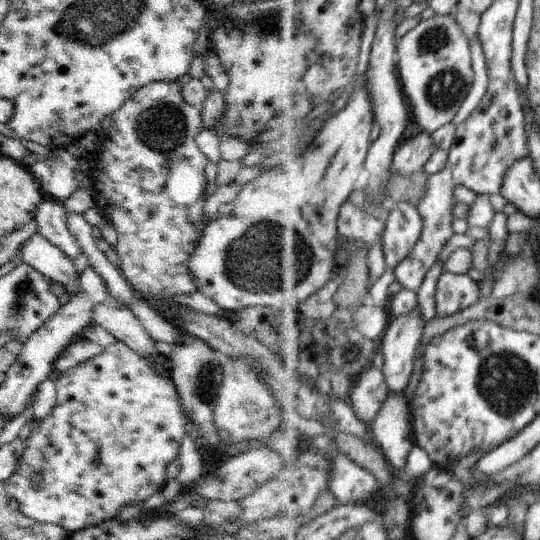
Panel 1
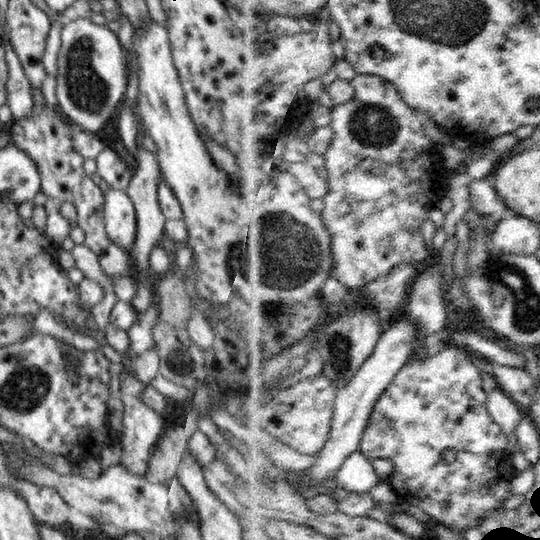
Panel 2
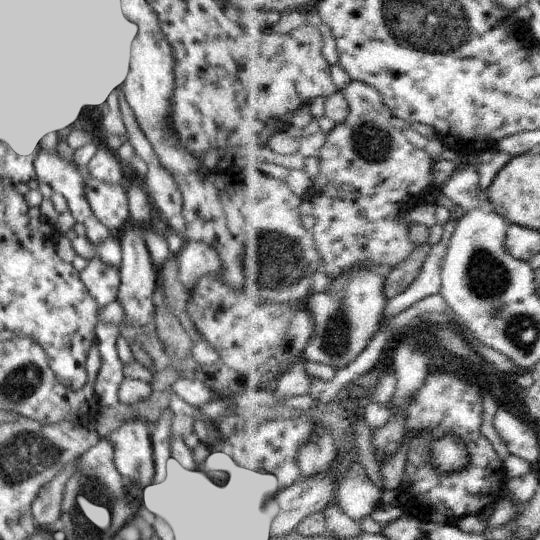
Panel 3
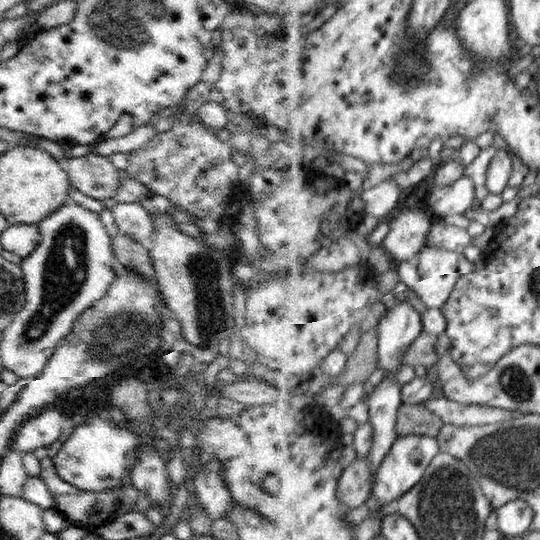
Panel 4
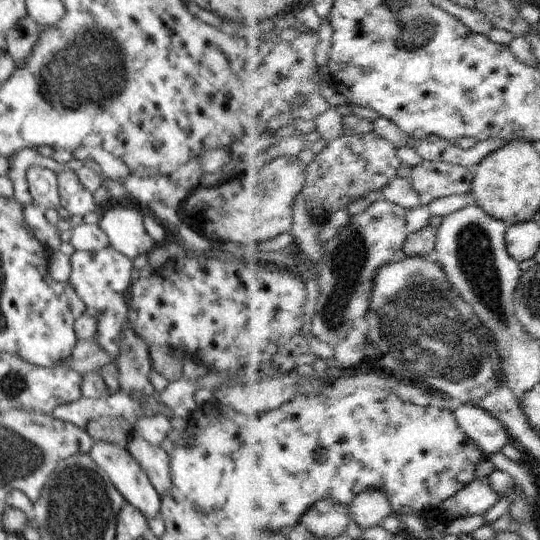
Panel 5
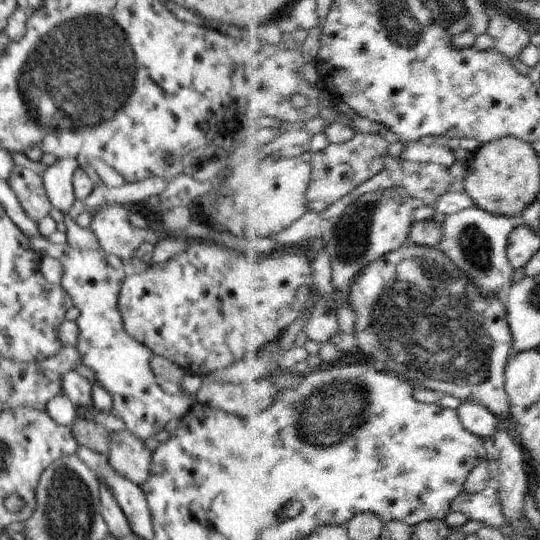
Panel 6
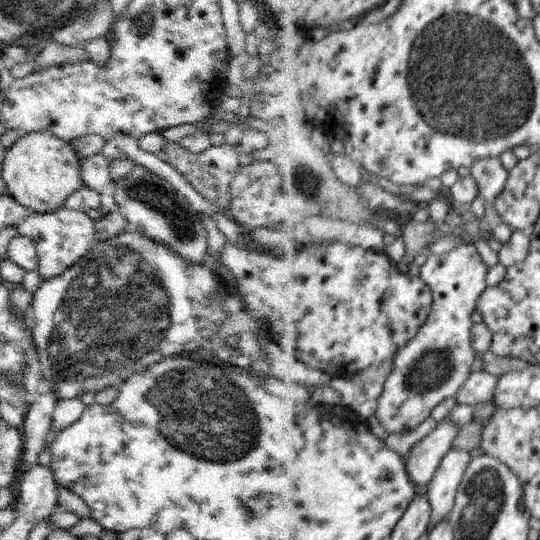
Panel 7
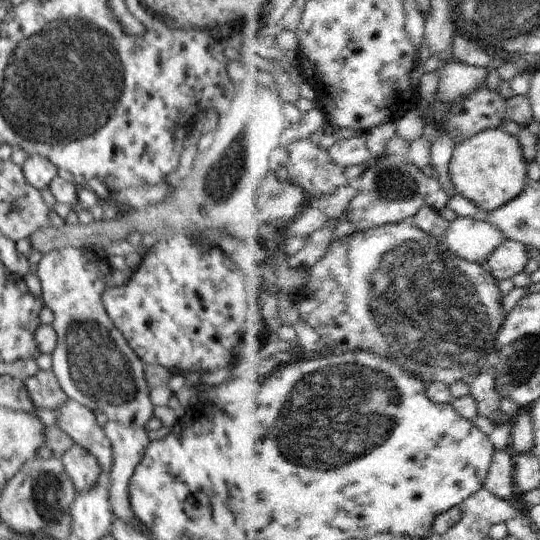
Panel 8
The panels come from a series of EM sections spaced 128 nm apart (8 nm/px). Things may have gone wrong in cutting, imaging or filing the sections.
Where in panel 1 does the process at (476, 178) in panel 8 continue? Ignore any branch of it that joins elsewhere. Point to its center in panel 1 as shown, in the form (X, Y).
(0, 196)

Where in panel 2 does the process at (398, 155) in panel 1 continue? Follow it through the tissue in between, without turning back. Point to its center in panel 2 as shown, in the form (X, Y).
(110, 167)

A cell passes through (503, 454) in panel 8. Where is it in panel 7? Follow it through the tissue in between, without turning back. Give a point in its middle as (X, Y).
(36, 496)

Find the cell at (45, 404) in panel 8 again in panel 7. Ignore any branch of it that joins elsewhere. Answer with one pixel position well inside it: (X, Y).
(478, 389)

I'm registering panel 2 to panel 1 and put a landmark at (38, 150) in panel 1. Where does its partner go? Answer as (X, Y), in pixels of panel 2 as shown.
(504, 142)

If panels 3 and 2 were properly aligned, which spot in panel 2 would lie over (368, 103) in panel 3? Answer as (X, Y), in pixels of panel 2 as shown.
(371, 95)

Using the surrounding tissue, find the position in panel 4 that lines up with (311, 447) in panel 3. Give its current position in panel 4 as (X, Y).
(222, 448)

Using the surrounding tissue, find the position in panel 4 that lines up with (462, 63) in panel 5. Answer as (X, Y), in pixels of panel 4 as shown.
(83, 62)

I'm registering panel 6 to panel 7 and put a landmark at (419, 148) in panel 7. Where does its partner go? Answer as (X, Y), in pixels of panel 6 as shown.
(120, 148)

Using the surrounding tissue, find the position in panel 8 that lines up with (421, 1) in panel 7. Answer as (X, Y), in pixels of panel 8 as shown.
(118, 1)

